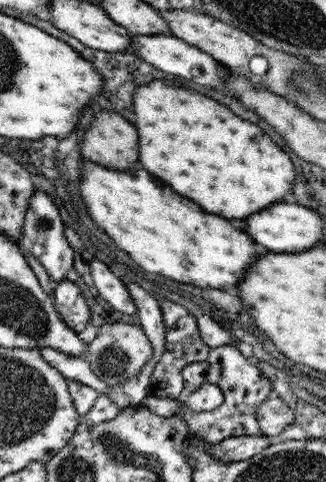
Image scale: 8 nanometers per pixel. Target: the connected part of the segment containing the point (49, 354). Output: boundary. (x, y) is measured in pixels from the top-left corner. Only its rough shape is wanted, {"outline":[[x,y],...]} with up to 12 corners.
{"outline":[[39,347],[47,363],[68,380],[108,396],[108,385],[93,373],[83,356],[69,357],[51,347]]}

